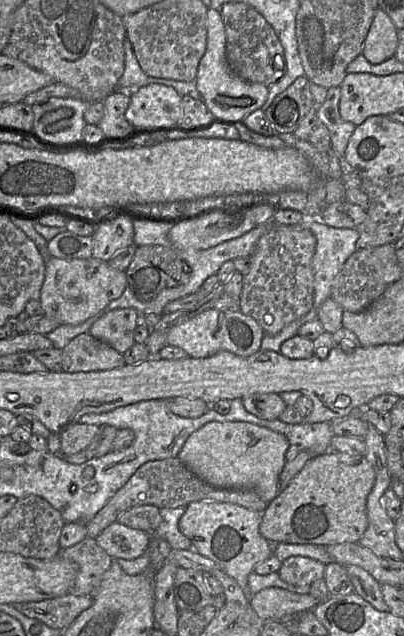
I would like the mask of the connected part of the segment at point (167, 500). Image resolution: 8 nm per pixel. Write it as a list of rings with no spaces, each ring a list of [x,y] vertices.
[[[178,457],[150,461],[142,465],[86,525],[87,537],[95,539],[105,528],[117,522],[122,513],[136,506],[153,505],[159,509],[178,508],[198,501],[231,503],[260,513],[263,513],[268,505],[254,491],[224,489],[209,485],[195,476]]]

